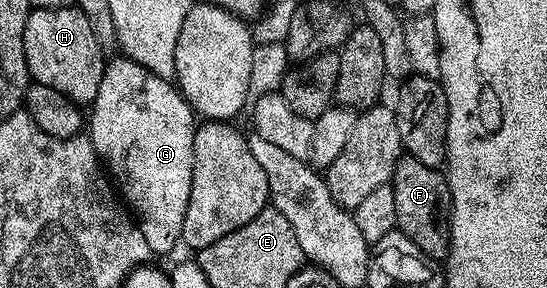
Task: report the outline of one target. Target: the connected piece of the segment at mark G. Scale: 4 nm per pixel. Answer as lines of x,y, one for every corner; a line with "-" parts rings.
118,55
103,68
100,91
90,111
90,141
108,166
121,200
132,210
151,254
179,248
194,166
196,125
186,121
192,117
189,103
171,82
129,57

